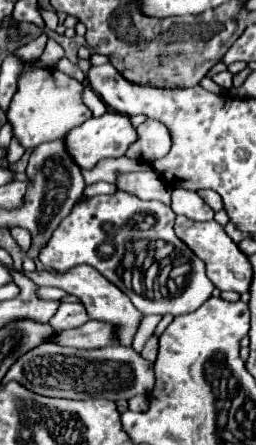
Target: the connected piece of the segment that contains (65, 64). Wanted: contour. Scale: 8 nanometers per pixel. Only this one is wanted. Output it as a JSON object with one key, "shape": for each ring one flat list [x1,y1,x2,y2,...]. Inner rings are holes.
{"shape":[[63,57,54,67,55,69,58,69,66,75,71,76,74,79,77,79,81,83,85,80,85,74,79,69,77,64,73,64,66,57]]}

